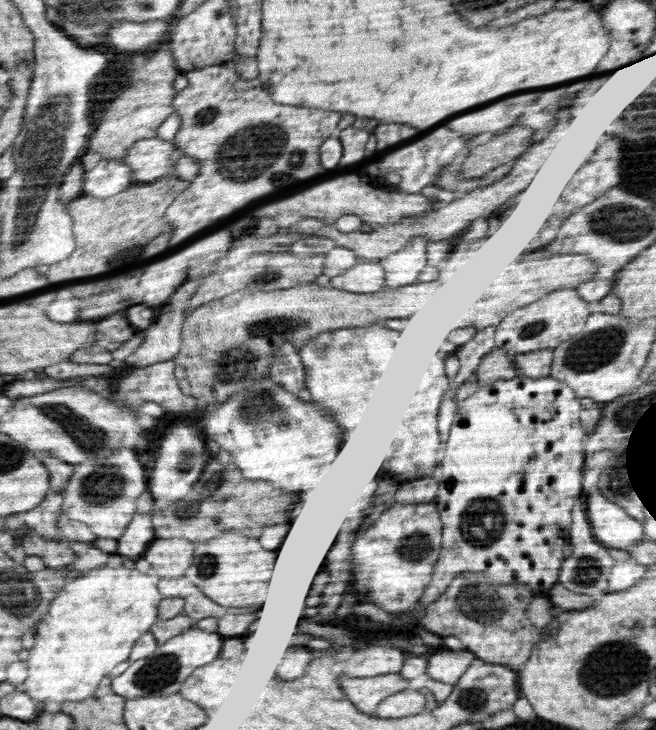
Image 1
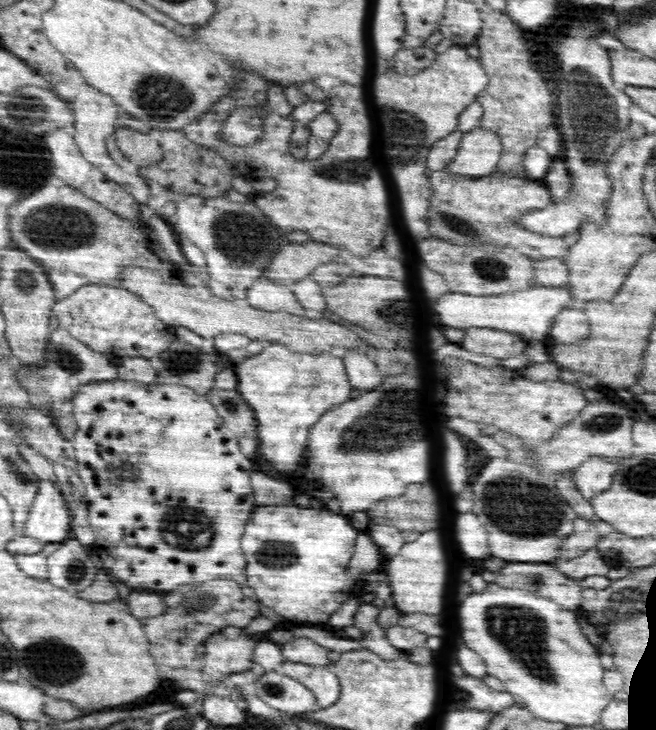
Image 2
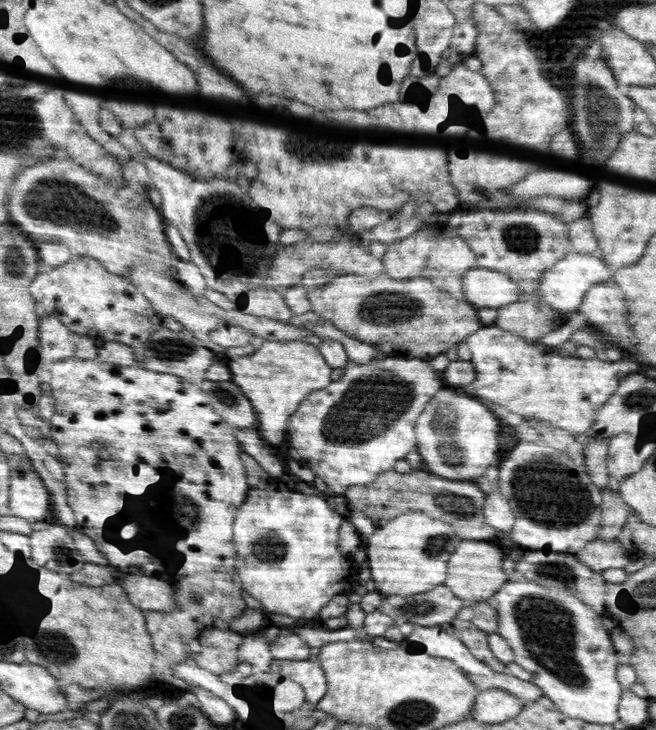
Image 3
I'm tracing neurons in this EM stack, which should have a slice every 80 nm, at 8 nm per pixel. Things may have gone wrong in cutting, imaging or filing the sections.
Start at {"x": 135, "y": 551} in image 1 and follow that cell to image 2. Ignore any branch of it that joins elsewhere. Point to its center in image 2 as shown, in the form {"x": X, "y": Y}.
{"x": 472, "y": 538}

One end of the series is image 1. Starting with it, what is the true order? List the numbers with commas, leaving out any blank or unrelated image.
1, 2, 3

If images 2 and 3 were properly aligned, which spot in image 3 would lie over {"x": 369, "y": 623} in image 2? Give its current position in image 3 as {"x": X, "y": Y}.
{"x": 352, "y": 613}

